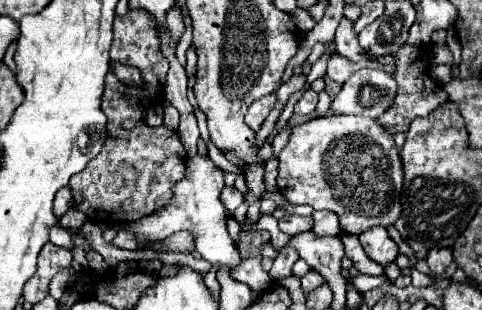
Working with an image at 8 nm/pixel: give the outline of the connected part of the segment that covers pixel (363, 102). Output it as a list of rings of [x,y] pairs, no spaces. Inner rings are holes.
[[[363,68],[343,84],[331,108],[341,114],[379,118],[393,106],[395,94],[397,82],[393,74],[381,68]]]

